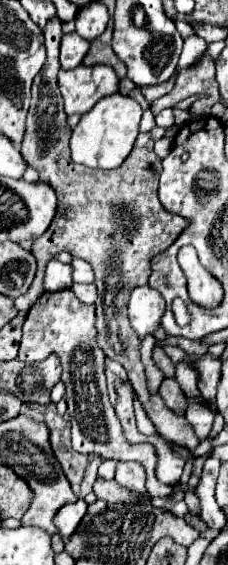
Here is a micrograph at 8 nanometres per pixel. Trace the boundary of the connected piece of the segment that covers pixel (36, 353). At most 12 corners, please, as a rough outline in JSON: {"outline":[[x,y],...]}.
{"outline":[[44,292],[24,322],[18,360],[62,362],[72,448],[138,462],[148,494],[152,444],[130,444],[108,400],[94,306]]}

